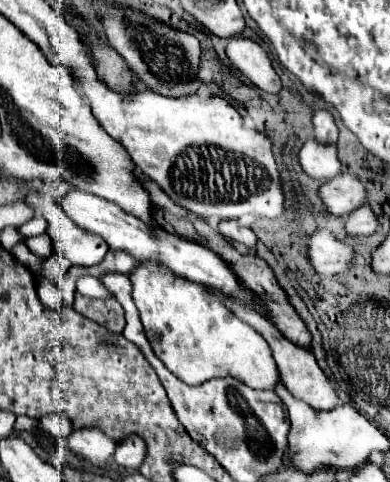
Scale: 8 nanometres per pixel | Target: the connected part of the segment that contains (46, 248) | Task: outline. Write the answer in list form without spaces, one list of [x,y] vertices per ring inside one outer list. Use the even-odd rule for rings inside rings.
[[[40,235],[40,237],[28,237],[24,241],[28,245],[28,249],[40,257],[50,257],[54,253],[54,247],[50,247],[50,237],[48,235]]]

